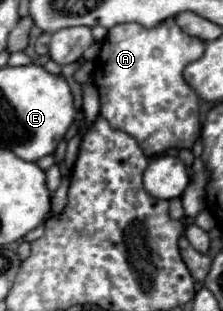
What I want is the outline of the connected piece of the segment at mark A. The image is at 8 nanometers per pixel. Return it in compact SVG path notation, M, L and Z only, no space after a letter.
M167 19L153 29L145 29L139 23L123 23L109 29L101 51L95 61L93 83L99 91L101 111L99 115L109 121L113 129L125 131L137 139L139 147L145 151L147 157L169 149L191 149L195 139L199 137L201 123L199 123L199 97L197 93L185 83L183 69L197 61L205 51L205 43L201 39L185 35L175 19Z

